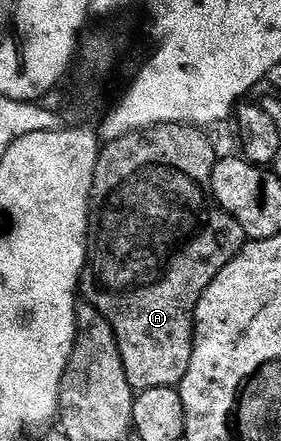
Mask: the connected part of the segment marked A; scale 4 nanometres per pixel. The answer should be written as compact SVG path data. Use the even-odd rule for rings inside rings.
M155 123L152 128L140 127L138 132L126 132L115 140L107 140L95 155L93 166L93 182L91 183L91 206L89 209L89 235L87 237L87 258L85 274L80 275L78 291L87 292L86 303L99 311L115 336L115 346L119 351L121 370L132 390L149 386L175 386L185 374L189 366L191 353L191 326L195 323L194 310L205 286L213 282L213 278L221 270L221 266L235 257L245 243L241 226L224 212L211 196L211 171L217 159L217 151L207 141L206 131L186 124Z

